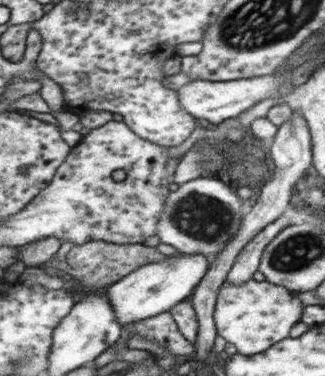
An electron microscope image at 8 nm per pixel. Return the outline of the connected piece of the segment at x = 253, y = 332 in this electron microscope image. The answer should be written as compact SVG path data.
M224 280L219 286L214 305L216 335L231 343L239 355L249 357L265 352L277 341L287 338L290 329L300 321L304 307L297 298L298 293L267 280L247 280L239 284Z

